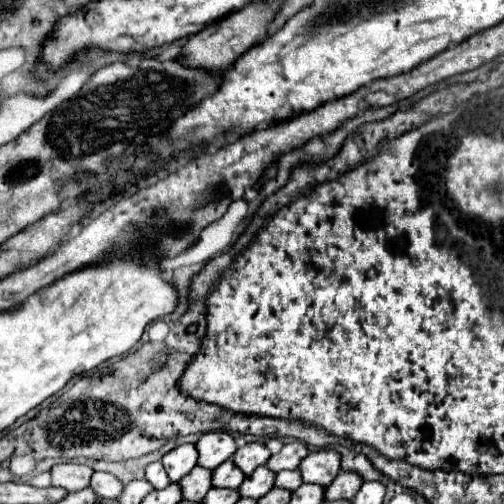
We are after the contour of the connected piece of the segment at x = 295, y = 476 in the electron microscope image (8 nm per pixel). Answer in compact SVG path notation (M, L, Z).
M283 470L283 472L277 472L275 476L275 488L283 488L283 490L297 490L301 486L301 474L299 470Z

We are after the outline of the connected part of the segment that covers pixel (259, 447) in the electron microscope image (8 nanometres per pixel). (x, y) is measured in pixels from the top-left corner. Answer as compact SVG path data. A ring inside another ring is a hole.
M253 442L245 444L243 448L237 448L237 452L233 454L233 462L245 476L249 476L257 466L263 466L269 460L269 456L271 452L265 448L265 444Z

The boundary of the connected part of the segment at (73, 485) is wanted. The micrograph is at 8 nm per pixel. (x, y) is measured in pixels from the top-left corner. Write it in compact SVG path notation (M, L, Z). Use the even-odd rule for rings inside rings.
M73 462L55 464L51 468L51 486L63 488L67 492L77 492L89 486L91 474L93 470L83 464L73 464Z

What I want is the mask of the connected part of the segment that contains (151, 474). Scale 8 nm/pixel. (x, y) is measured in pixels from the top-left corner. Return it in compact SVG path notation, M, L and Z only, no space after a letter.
M151 462L147 468L145 468L145 480L155 488L155 490L163 490L171 484L171 480L167 478L165 474L165 468L161 462Z

